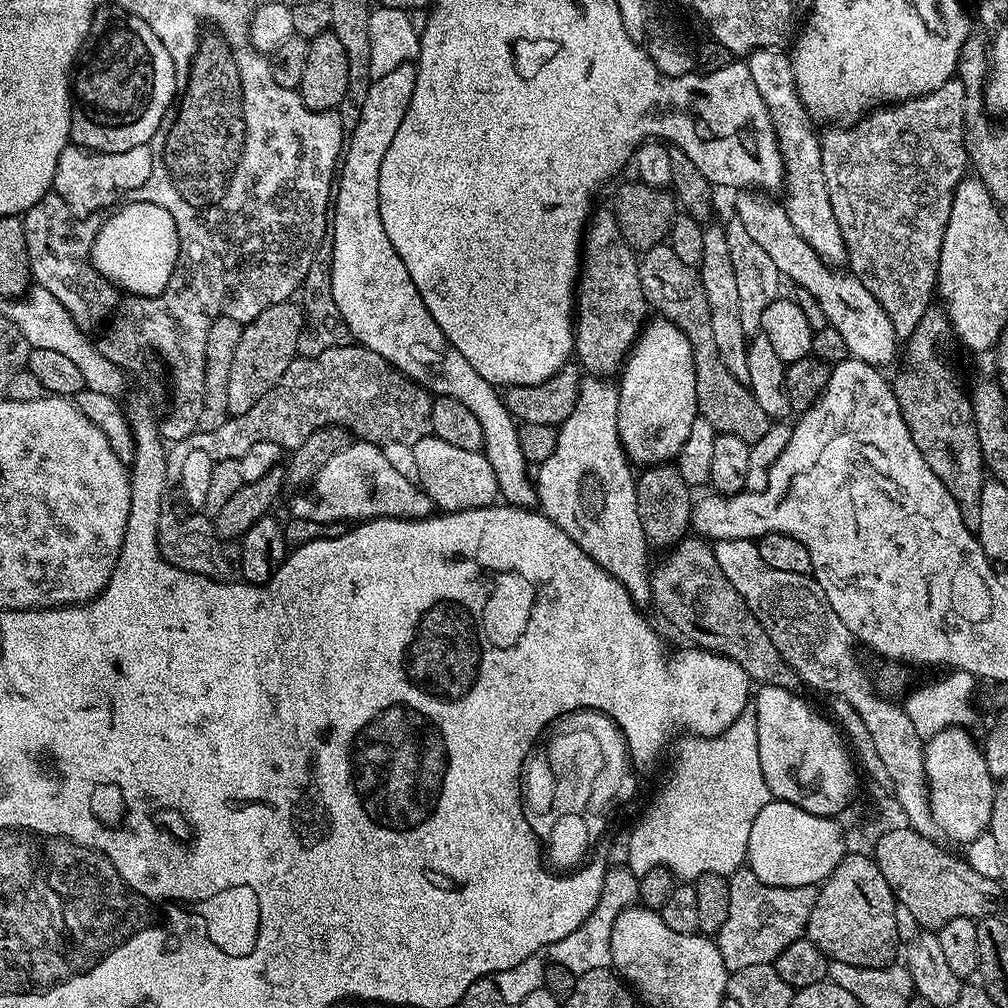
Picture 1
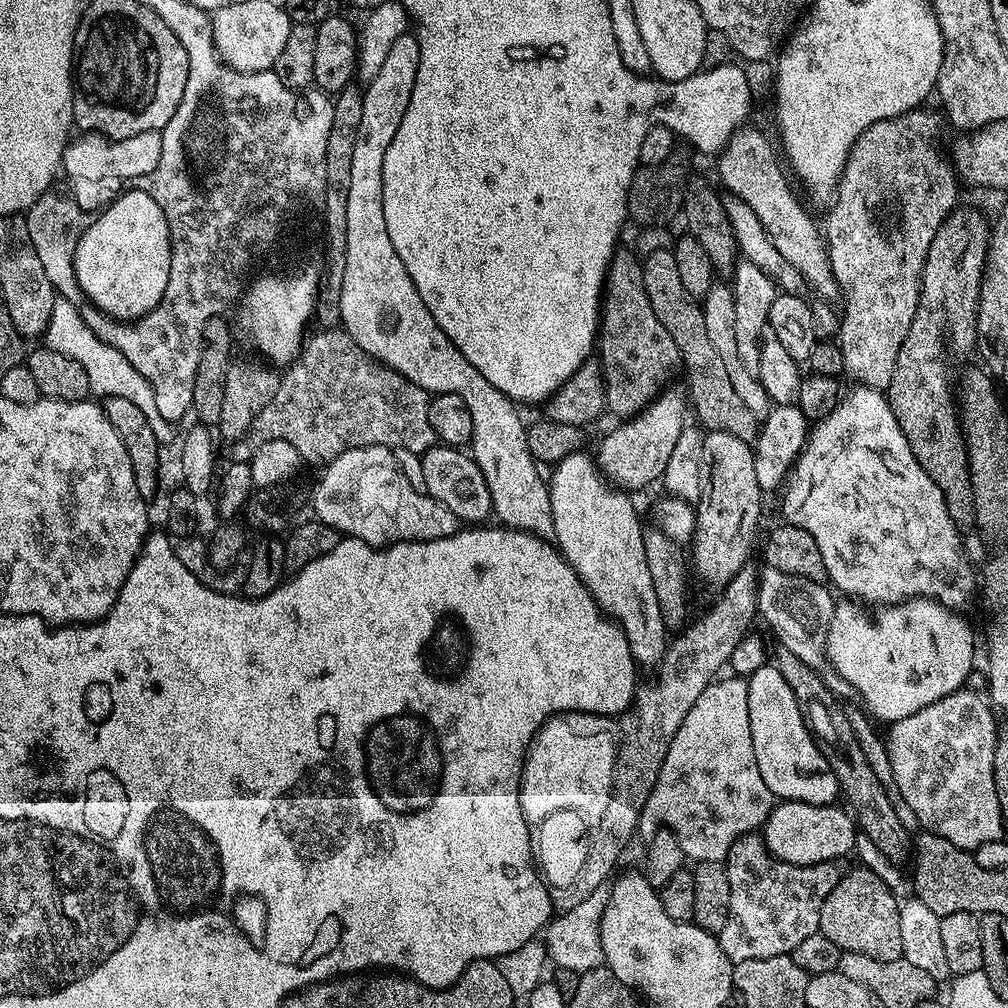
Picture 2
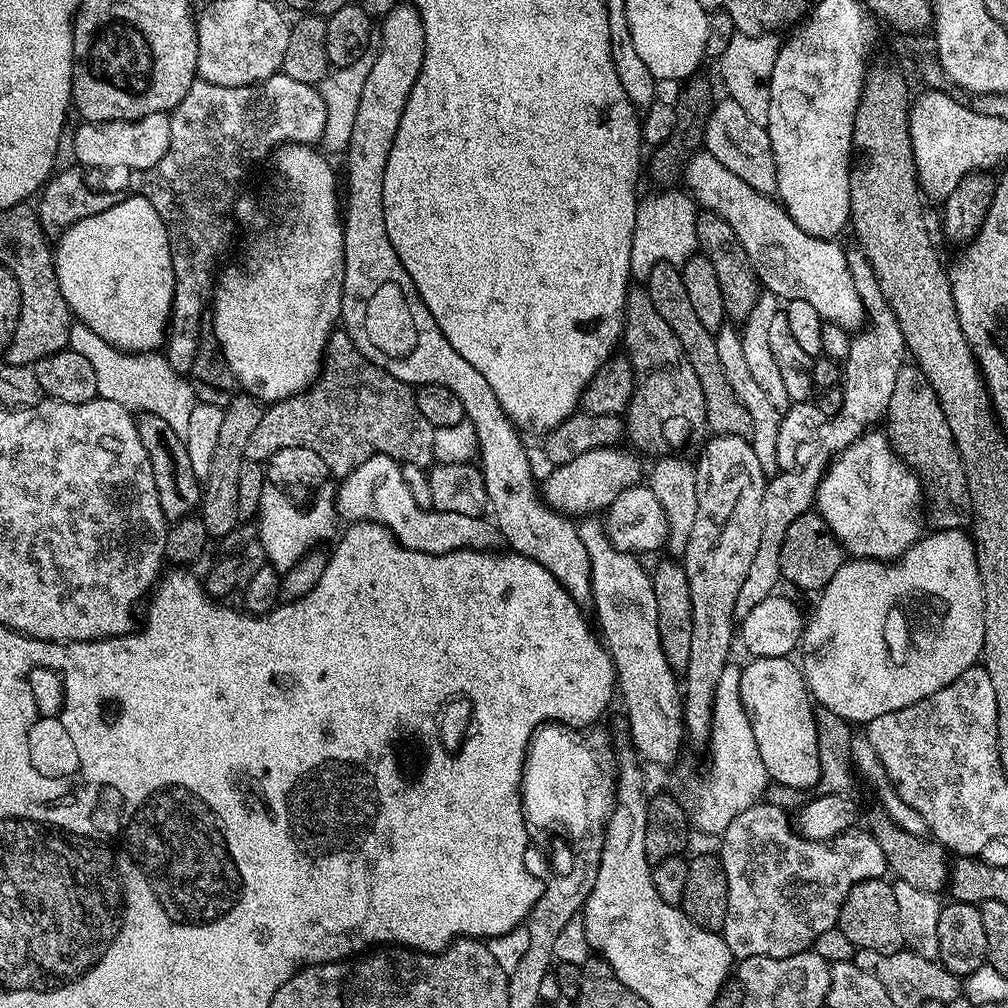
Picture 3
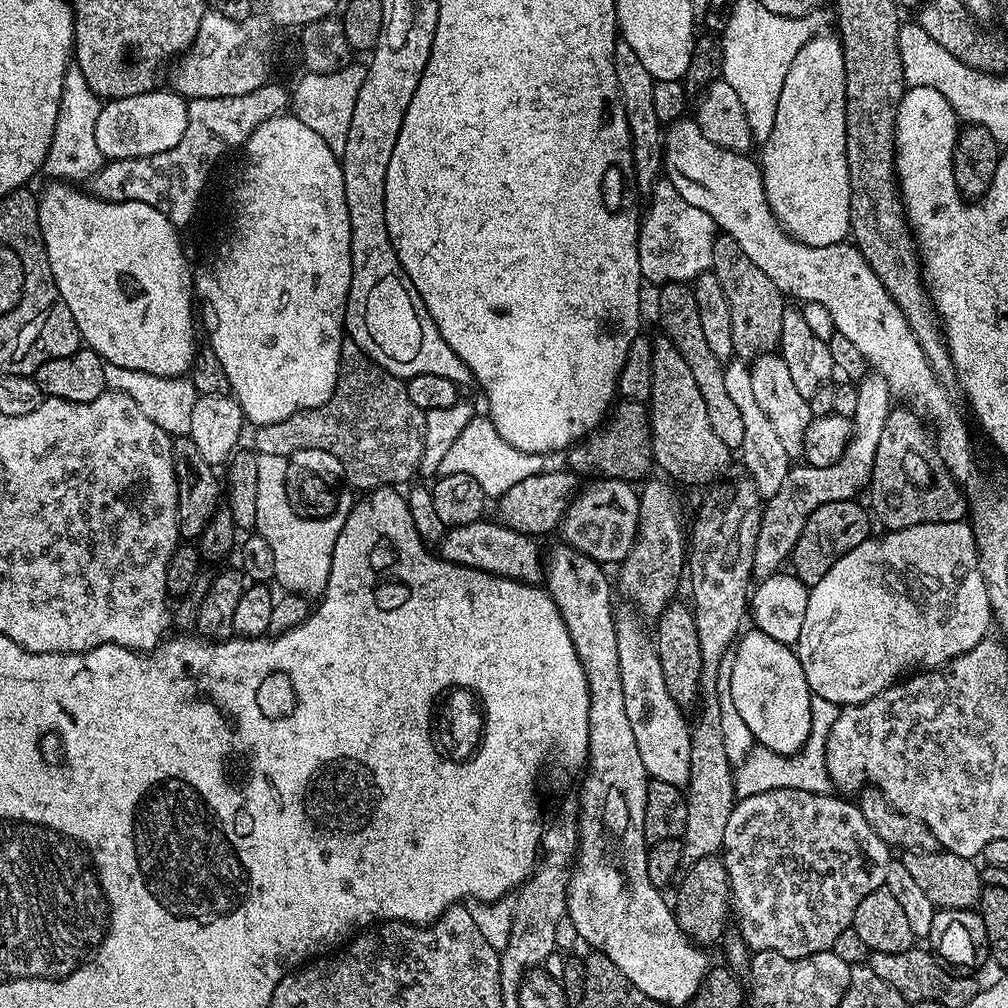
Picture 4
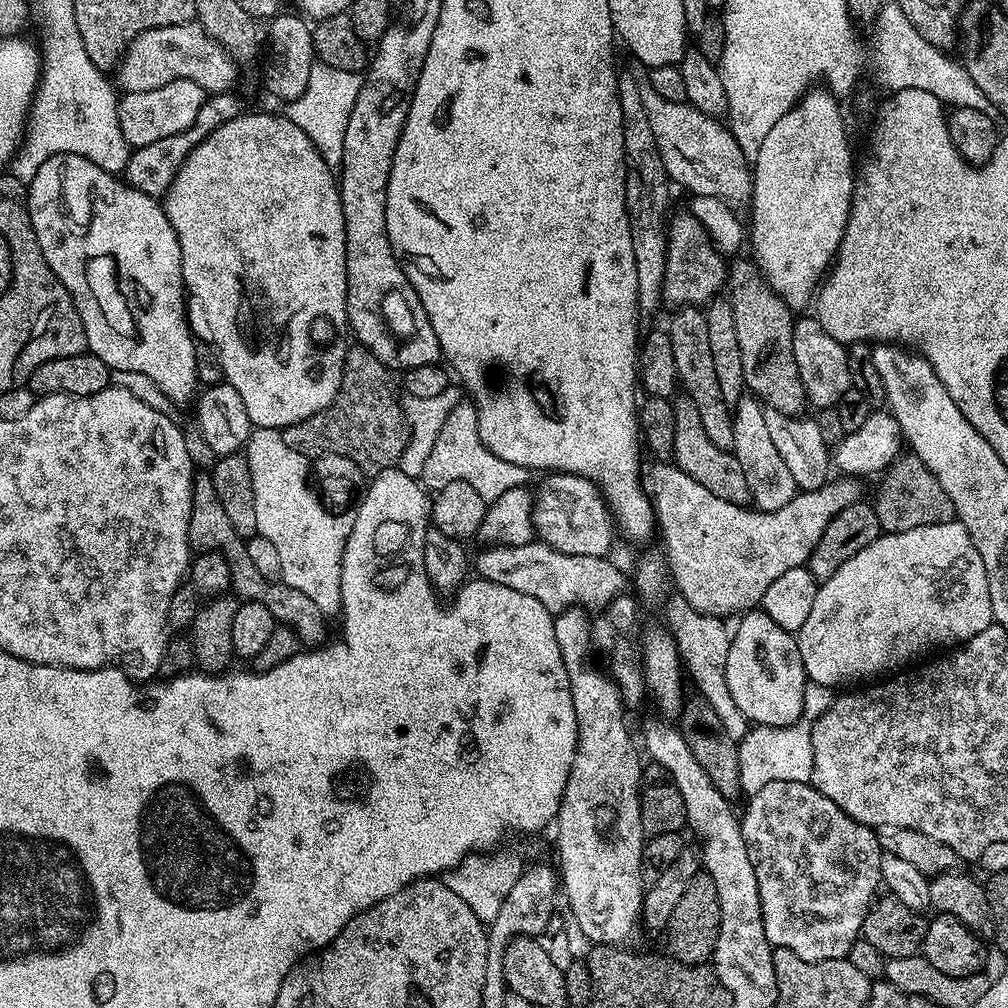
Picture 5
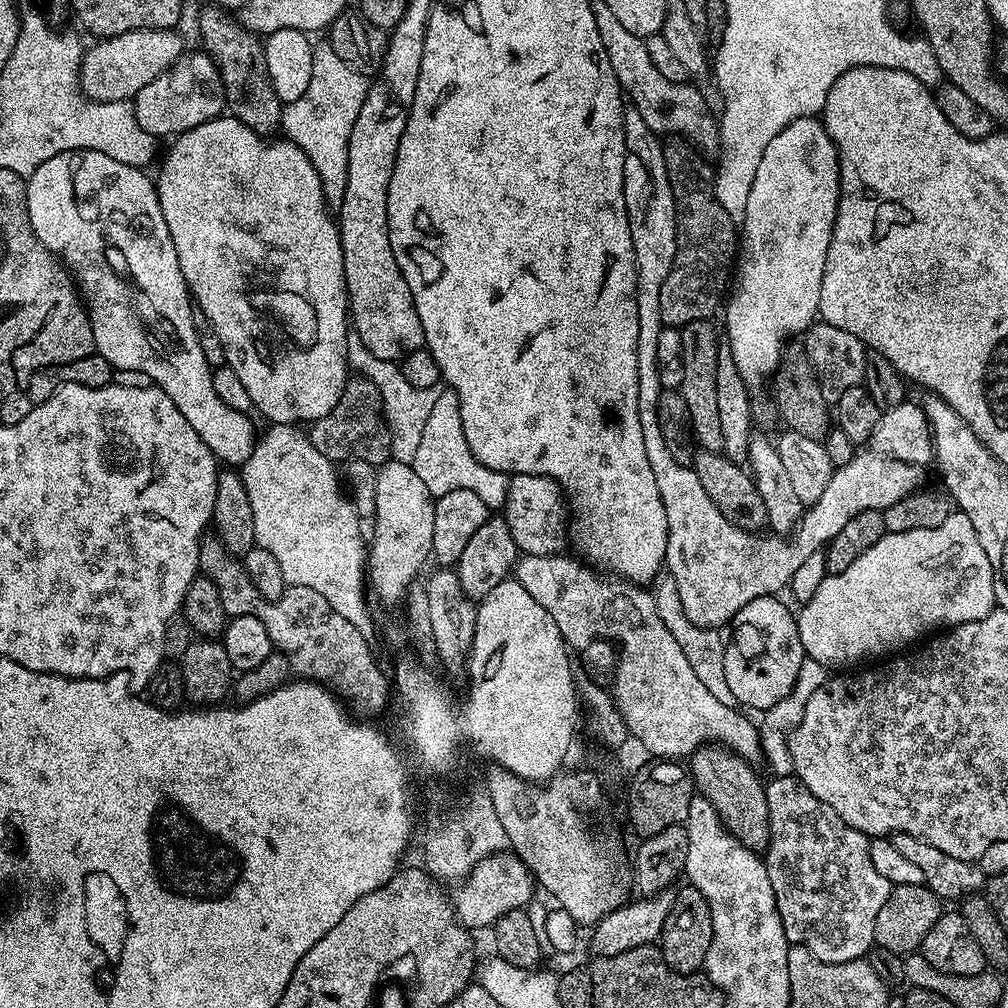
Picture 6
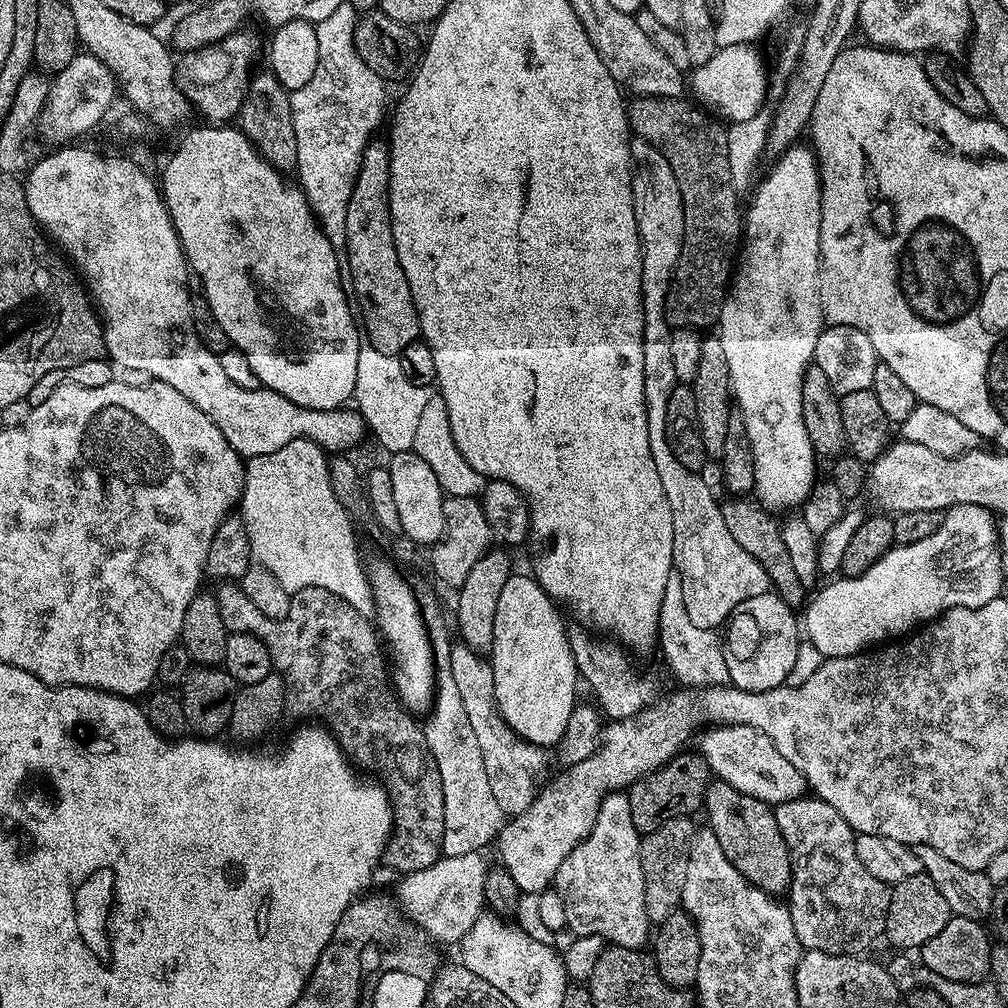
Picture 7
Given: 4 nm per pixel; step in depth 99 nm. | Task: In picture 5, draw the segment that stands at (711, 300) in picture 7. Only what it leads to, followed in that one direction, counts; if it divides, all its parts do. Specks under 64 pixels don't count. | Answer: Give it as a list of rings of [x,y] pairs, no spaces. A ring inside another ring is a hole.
[[[684,210],[676,217],[671,217],[666,231],[668,233],[668,252],[666,256],[666,270],[664,271],[665,305],[672,304],[673,309],[695,308],[707,305],[709,300],[717,299],[716,292],[726,284],[726,260],[721,251],[716,248],[703,225],[691,211]]]

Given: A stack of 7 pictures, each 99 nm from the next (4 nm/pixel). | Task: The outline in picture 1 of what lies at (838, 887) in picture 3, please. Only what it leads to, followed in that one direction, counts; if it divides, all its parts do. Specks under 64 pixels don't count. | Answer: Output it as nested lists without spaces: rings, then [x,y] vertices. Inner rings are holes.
[[[742,866],[728,877],[730,886],[730,915],[722,922],[722,930],[715,933],[714,939],[722,954],[722,962],[726,962],[729,973],[746,970],[746,966],[772,964],[790,942],[801,939],[807,933],[810,922],[810,910],[814,910],[817,889],[810,885],[797,888],[779,888],[766,885],[752,873],[748,866]]]

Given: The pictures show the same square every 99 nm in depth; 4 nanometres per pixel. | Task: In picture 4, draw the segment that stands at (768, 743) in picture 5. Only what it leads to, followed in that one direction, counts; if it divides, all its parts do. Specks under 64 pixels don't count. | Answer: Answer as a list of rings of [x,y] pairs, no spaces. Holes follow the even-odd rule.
[[[812,695],[810,702],[811,732],[804,747],[793,756],[778,755],[776,751],[762,745],[753,747],[743,763],[735,767],[735,792],[738,798],[749,797],[753,794],[765,793],[772,789],[798,789],[810,793],[829,793],[831,780],[829,771],[826,770],[825,748],[826,739],[830,729],[838,720],[841,707],[834,703]]]

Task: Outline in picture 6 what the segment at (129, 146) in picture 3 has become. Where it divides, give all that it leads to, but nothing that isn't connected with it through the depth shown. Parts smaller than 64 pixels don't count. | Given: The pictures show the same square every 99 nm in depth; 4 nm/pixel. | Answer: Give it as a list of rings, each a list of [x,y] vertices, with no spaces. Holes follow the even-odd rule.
[[[203,51],[185,54],[173,62],[154,82],[142,86],[134,98],[137,122],[142,130],[154,137],[171,137],[210,122],[225,111],[224,83],[215,60]],[[172,132],[172,133],[171,133]]]

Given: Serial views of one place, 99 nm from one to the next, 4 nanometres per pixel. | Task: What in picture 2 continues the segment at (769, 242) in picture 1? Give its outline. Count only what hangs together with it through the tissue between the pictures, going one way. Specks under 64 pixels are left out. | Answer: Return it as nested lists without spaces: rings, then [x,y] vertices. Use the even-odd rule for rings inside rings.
[[[752,127],[739,128],[723,152],[719,153],[720,180],[729,188],[727,191],[731,195],[746,202],[746,206],[750,206],[750,210],[758,214],[758,222],[762,222],[778,254],[782,254],[786,262],[793,264],[804,275],[805,281],[820,291],[817,293],[821,297],[832,298],[836,290],[838,292],[838,283],[832,274],[832,263],[828,260],[828,245],[821,229],[808,217],[807,210],[792,193],[792,188],[788,185],[789,173],[778,152],[776,157],[771,142],[758,129]]]

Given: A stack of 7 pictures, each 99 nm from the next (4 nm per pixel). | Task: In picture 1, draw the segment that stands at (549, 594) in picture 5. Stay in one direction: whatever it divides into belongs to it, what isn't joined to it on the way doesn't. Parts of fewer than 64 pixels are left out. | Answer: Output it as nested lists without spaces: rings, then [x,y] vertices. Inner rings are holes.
[[[352,442],[318,469],[306,491],[293,498],[290,512],[298,519],[324,524],[339,520],[363,522],[382,518],[424,520],[433,515],[434,505],[416,481],[402,478],[402,474],[390,466],[381,445]]]

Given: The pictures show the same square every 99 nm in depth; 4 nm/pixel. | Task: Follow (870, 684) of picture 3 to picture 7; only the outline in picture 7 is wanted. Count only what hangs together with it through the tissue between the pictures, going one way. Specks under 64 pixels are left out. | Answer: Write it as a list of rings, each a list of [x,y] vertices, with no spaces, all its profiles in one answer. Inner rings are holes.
[[[959,504],[944,512],[942,526],[938,526],[938,530],[930,534],[930,538],[922,538],[922,542],[896,544],[862,575],[836,579],[840,580],[826,585],[824,589],[821,587],[815,593],[817,596],[807,601],[803,609],[804,616],[802,612],[802,628],[806,638],[825,658],[858,656],[873,646],[880,646],[909,635],[913,630],[927,624],[929,620],[941,616],[946,610],[981,608],[986,606],[986,602],[999,597],[1006,573],[1002,568],[1000,557],[997,517],[980,504]]]

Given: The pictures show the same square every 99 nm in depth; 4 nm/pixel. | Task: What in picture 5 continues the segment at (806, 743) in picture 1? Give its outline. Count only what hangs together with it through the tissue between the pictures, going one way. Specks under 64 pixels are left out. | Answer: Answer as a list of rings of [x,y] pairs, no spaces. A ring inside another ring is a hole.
[[[749,610],[743,613],[739,620],[740,625],[734,628],[734,631],[731,633],[730,654],[726,654],[726,686],[730,686],[730,694],[734,697],[738,710],[742,710],[744,717],[753,725],[765,724],[768,727],[786,727],[788,724],[799,721],[803,714],[803,692],[806,677],[804,675],[804,667],[802,666],[802,654],[796,645],[796,636],[786,630],[782,630],[782,626],[778,626],[778,622],[774,622],[774,618],[770,618],[763,610]]]

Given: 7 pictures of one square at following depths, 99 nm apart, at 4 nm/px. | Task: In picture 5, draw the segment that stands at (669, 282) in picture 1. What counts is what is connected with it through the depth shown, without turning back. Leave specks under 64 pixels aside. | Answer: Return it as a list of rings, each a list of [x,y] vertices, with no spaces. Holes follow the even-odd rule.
[[[699,307],[677,308],[671,313],[666,331],[670,338],[670,347],[674,350],[676,378],[683,395],[698,409],[698,419],[702,421],[702,430],[714,446],[731,450],[734,446],[734,426],[730,405],[722,398],[722,389],[718,386],[718,373],[714,371],[714,362],[710,355],[710,342],[706,331],[706,318]]]

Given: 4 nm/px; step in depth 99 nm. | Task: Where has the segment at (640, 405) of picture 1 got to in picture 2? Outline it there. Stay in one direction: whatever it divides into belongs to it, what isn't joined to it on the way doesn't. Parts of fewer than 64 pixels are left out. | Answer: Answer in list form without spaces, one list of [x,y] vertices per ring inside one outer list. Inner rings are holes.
[[[664,390],[657,395],[656,399],[652,401],[650,407],[641,412],[639,416],[634,416],[628,419],[625,419],[623,422],[617,423],[620,424],[616,429],[613,430],[609,436],[604,436],[600,440],[600,456],[598,455],[599,463],[602,465],[603,471],[606,473],[609,480],[616,485],[617,488],[621,490],[633,490],[632,488],[648,488],[652,483],[659,481],[664,475],[666,470],[666,462],[670,462],[670,454],[674,451],[674,446],[678,443],[678,438],[682,434],[682,430],[686,427],[686,420],[684,420],[684,404],[686,408],[686,400],[683,395],[679,396],[676,392],[668,392],[669,390]]]

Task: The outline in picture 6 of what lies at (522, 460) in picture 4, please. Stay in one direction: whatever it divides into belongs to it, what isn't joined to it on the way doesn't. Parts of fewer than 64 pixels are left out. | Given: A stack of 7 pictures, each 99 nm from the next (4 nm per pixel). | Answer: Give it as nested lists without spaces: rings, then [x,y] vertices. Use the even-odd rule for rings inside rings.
[[[442,389],[424,425],[421,441],[411,465],[434,498],[453,490],[474,490],[474,494],[477,494],[490,510],[503,507],[509,477],[505,473],[482,466],[474,458],[470,446],[467,445],[466,434],[462,431],[461,404],[452,389]]]

